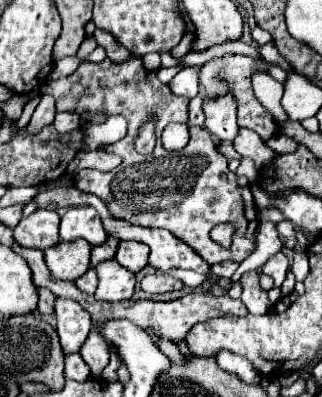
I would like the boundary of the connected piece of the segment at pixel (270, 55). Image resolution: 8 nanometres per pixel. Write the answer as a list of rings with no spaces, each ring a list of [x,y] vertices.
[[[273,42],[261,46],[260,54],[267,62],[277,64],[286,72],[293,70],[293,67],[279,54]]]

